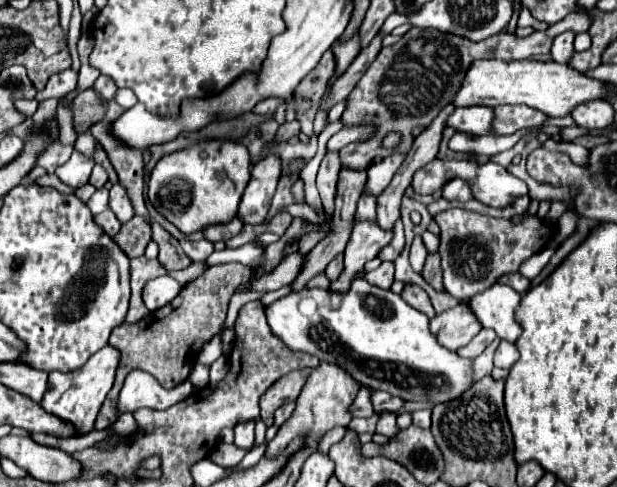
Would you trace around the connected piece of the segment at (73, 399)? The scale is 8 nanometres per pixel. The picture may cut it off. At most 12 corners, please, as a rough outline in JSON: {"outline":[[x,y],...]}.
{"outline":[[107,345],[73,373],[51,371],[47,413],[89,433],[113,387]]}

